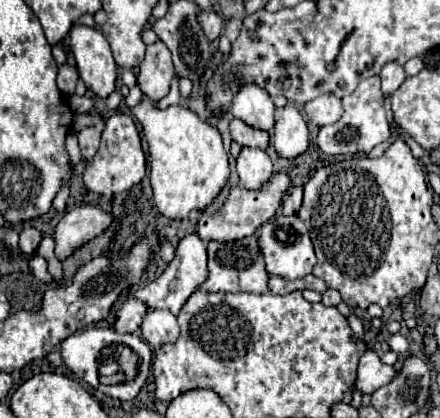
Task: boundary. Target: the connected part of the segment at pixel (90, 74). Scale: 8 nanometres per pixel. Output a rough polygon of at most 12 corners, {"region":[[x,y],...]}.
{"region":[[74,26],[70,44],[86,88],[102,100],[118,70],[104,34]]}

